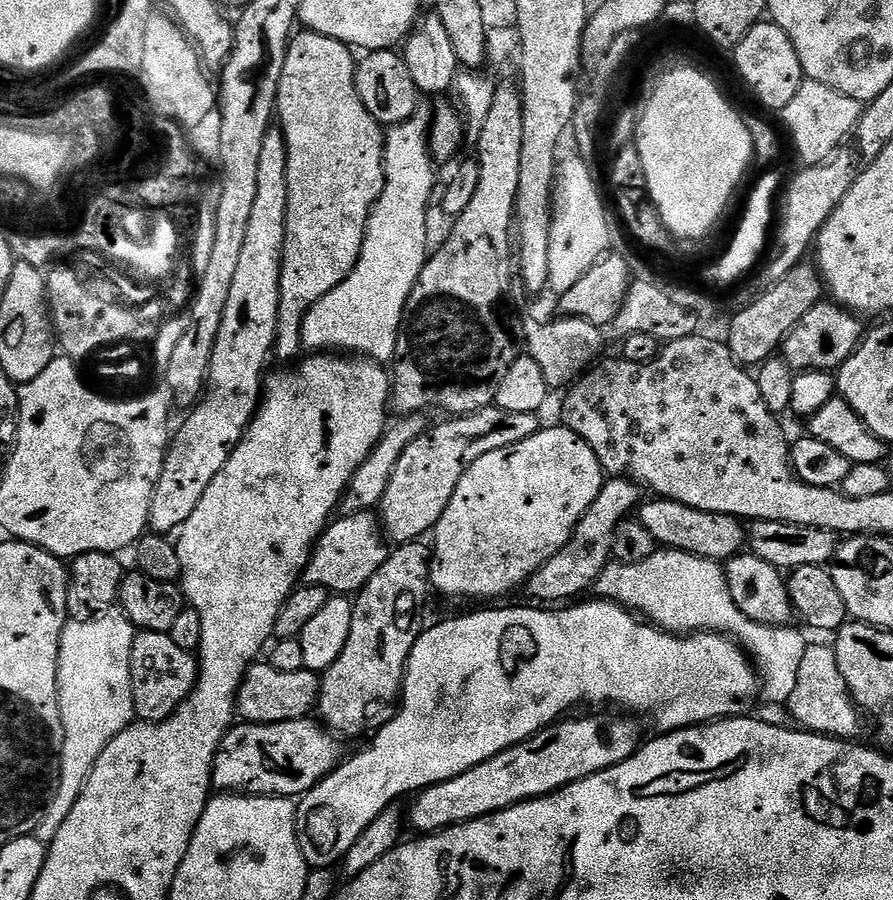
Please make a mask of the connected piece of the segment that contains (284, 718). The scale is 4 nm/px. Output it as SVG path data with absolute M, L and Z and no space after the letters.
M257 662L249 668L240 687L240 695L236 697L239 715L250 724L273 724L274 722L290 722L303 720L308 712L317 707L320 698L321 677L312 671L286 674L275 668L271 662Z

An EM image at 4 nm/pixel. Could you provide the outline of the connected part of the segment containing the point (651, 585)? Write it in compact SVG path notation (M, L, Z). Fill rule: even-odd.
M664 548L642 562L609 563L606 571L597 578L594 592L597 597L624 605L665 632L719 632L738 641L757 671L759 699L768 704L757 712L757 719L778 727L789 723L790 717L784 705L794 694L808 640L794 630L795 627L768 627L746 618L746 614L734 606L723 567L717 561Z

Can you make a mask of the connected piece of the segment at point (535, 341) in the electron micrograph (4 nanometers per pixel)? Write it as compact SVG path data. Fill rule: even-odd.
M561 317L548 324L536 320L528 321L522 336L526 338L527 353L534 358L542 369L549 389L559 390L571 387L600 357L604 346L601 327L593 325L585 318Z

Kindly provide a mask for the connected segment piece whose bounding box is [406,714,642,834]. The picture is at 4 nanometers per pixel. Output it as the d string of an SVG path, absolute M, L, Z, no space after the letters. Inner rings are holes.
M616 715L620 716L584 716L581 720L561 719L548 728L542 729L541 732L535 732L530 739L514 744L502 754L466 770L466 774L458 774L458 778L450 778L446 782L423 789L413 799L417 800L413 802L412 809L409 812L407 809L407 823L409 820L420 834L440 832L443 828L453 828L456 824L465 824L471 820L501 812L504 808L521 804L524 800L535 800L537 796L549 796L550 793L565 788L568 784L578 782L590 774L598 774L630 758L642 743L640 728L632 721L635 719L631 715Z

